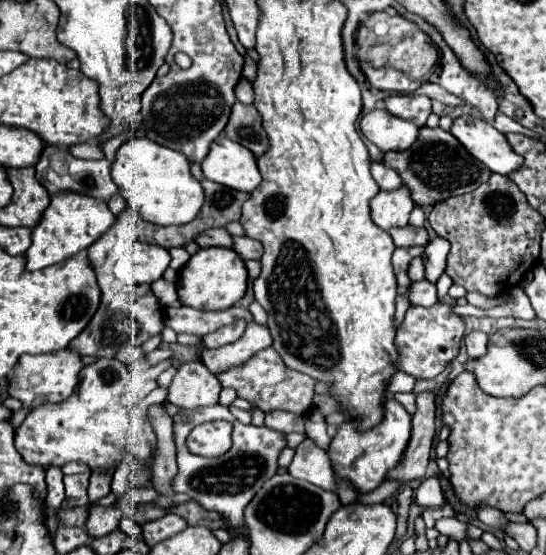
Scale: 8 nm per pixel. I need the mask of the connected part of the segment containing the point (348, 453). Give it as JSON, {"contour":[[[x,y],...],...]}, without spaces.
{"contour":[[[387,399],[385,401],[385,419],[377,427],[361,433],[361,431],[357,431],[353,421],[345,421],[343,425],[339,425],[337,435],[333,437],[327,455],[333,463],[335,475],[339,479],[347,479],[347,481],[351,481],[351,485],[357,491],[369,493],[385,481],[387,473],[391,469],[395,469],[395,465],[399,465],[399,461],[403,459],[403,453],[407,449],[409,437],[411,437],[411,415],[395,399]]]}

